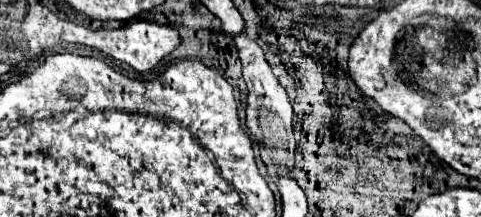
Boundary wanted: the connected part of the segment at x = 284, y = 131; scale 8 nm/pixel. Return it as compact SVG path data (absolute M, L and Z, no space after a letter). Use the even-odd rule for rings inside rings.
M245 31L235 35L235 45L239 49L239 59L243 63L243 77L249 89L247 95L247 131L255 135L259 143L259 153L271 177L289 175L293 177L291 165L295 163L295 139L293 139L293 107L287 99L285 89L271 73L269 63L265 61L263 49L247 37Z

